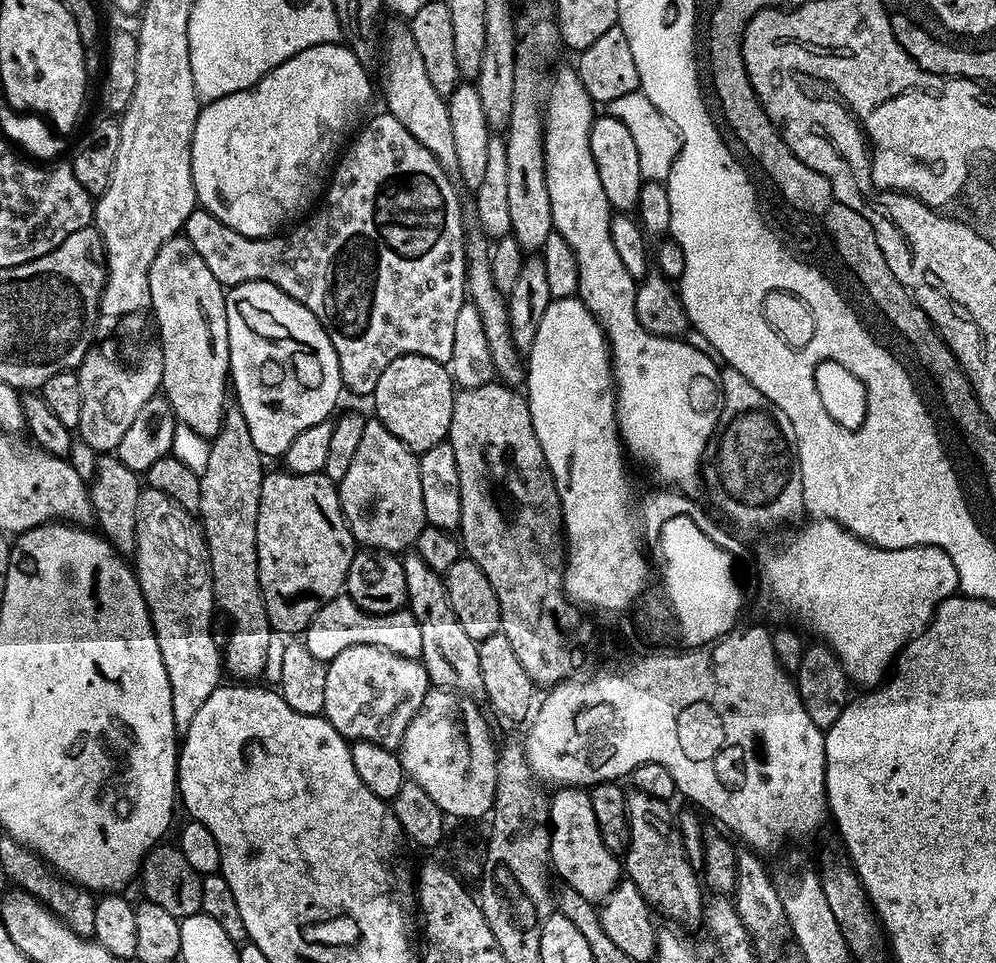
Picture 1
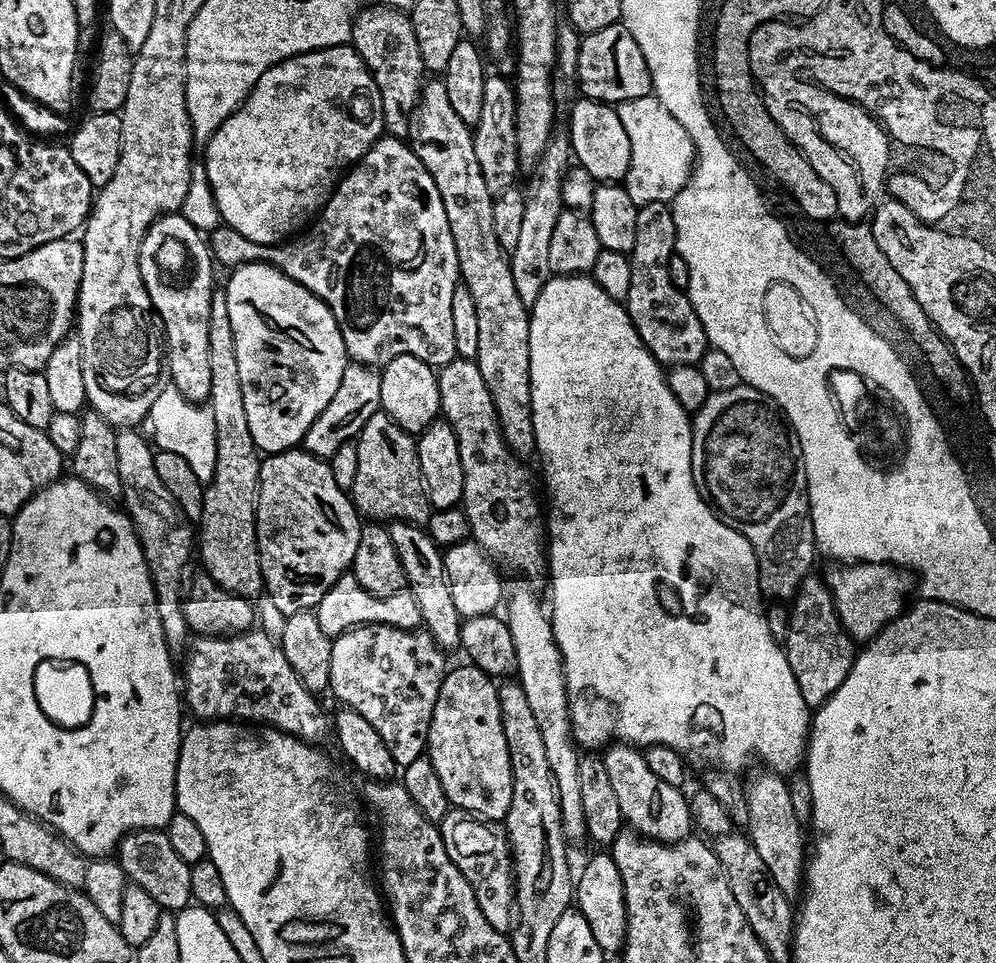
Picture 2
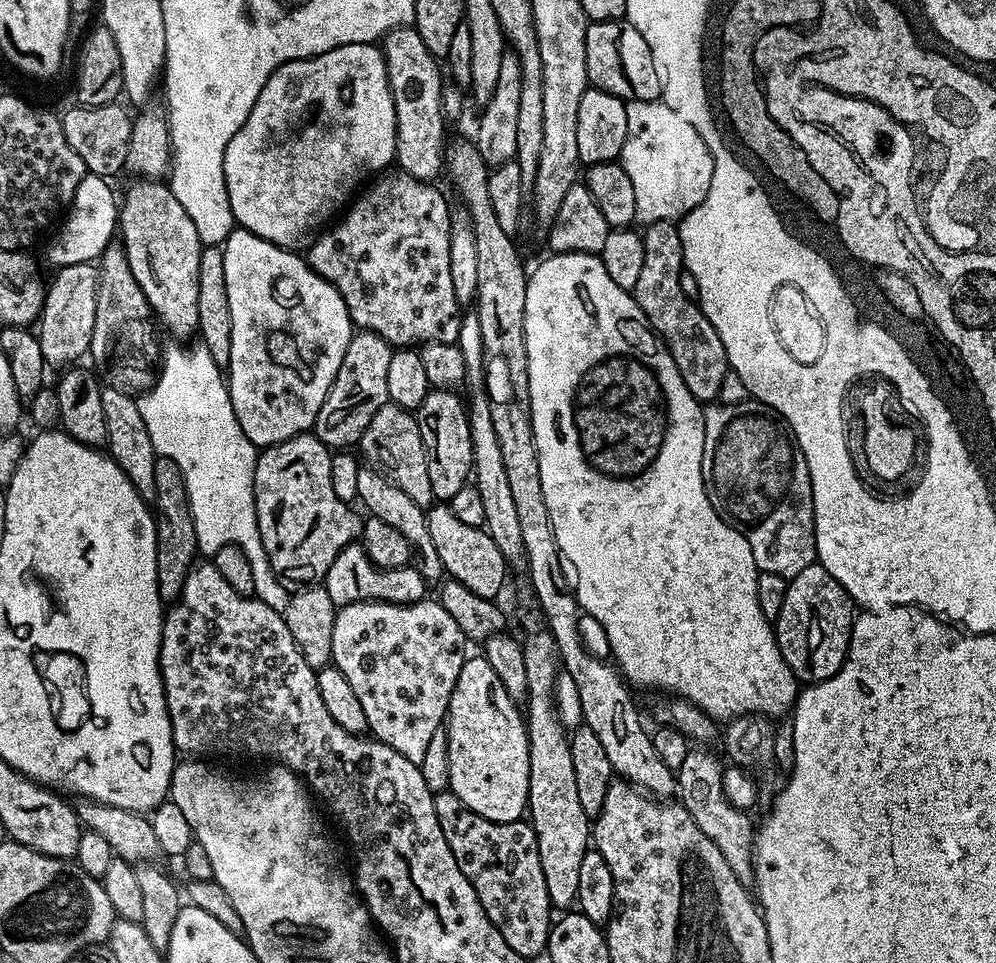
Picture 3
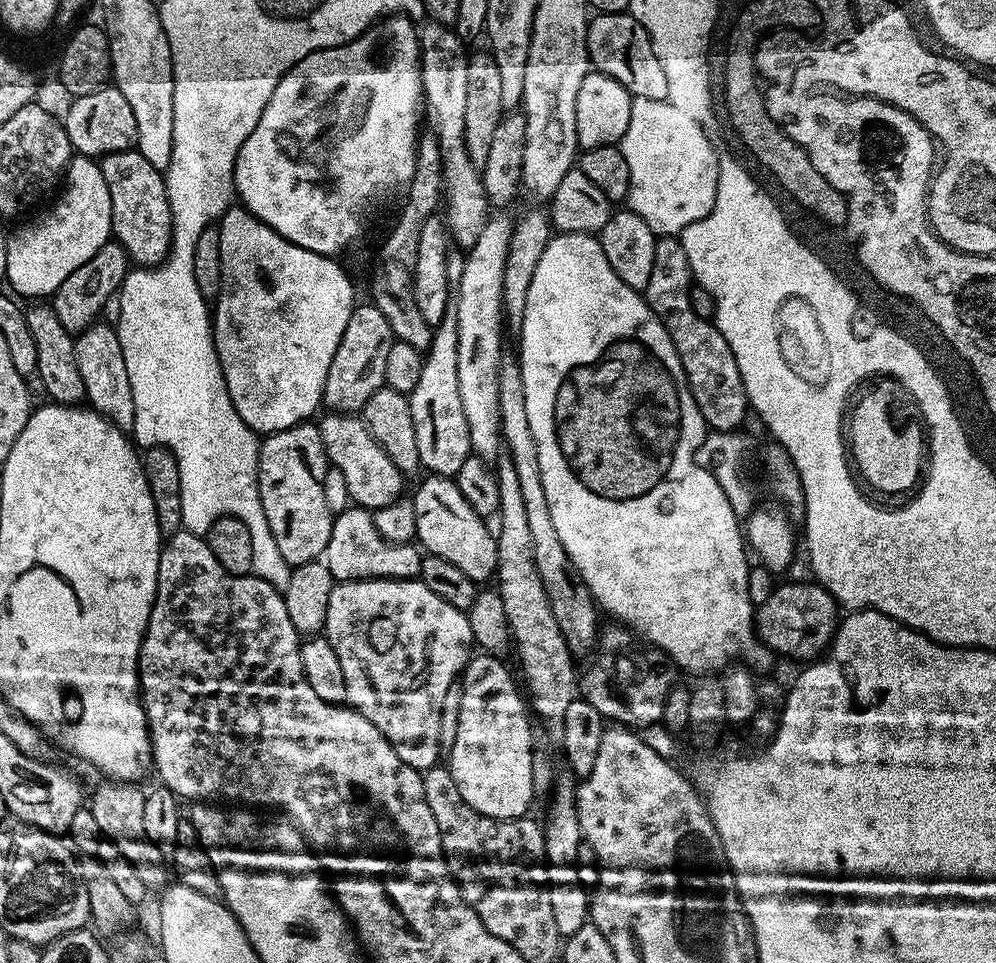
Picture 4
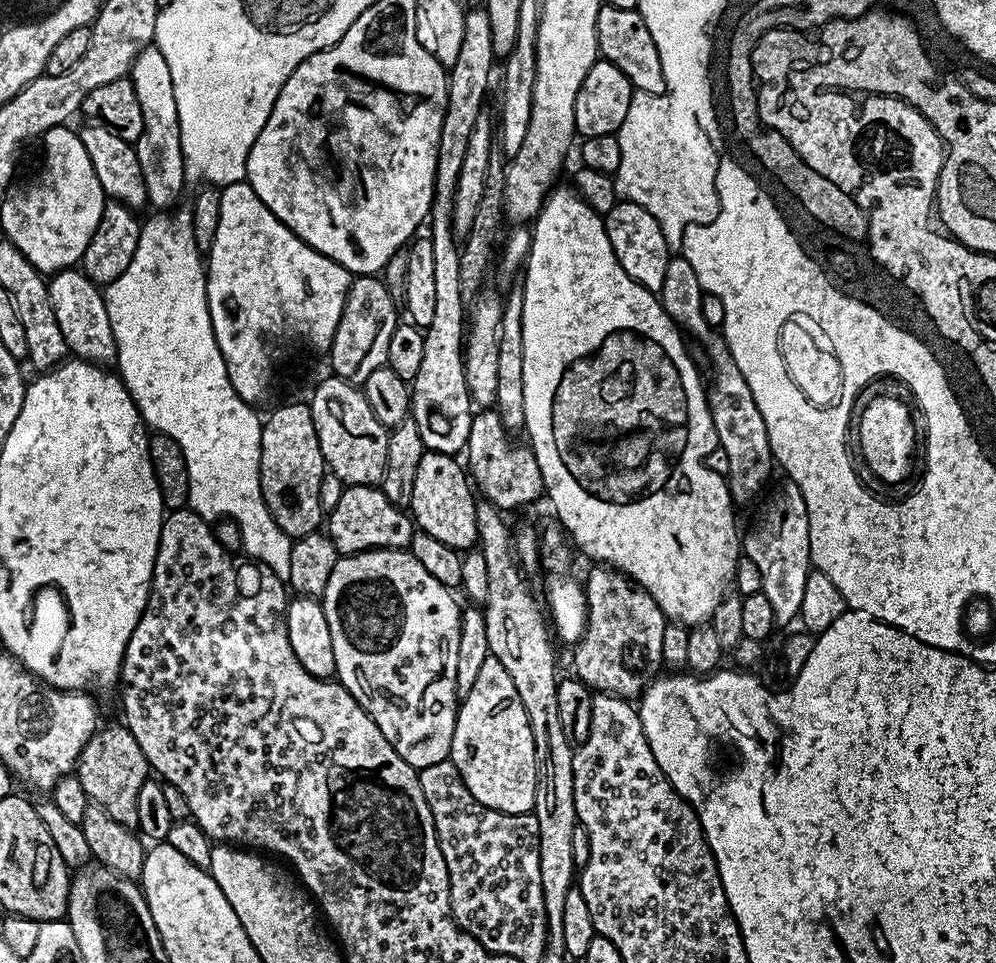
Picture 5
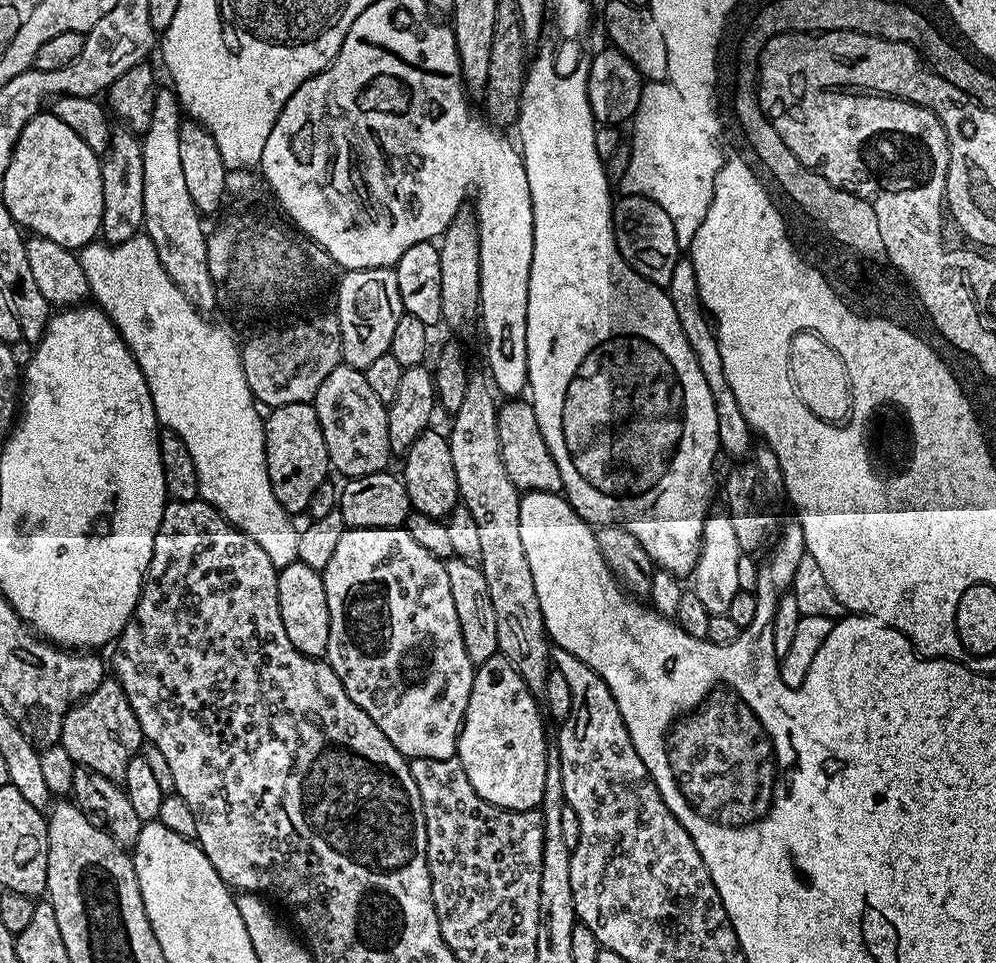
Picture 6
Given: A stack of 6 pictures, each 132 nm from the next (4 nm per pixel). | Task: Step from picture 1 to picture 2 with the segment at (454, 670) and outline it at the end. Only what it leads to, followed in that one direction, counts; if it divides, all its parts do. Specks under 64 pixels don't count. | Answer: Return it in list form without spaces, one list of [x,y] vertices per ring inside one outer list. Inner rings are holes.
[[[406,520],[391,521],[387,530],[398,550],[398,558],[402,558],[407,591],[414,594],[414,602],[418,602],[418,610],[422,610],[421,625],[432,635],[432,640],[441,650],[459,649],[462,618],[458,614],[458,606],[454,606],[454,598],[450,598],[450,586],[444,569],[444,552],[440,545],[428,537],[421,525],[409,524]]]

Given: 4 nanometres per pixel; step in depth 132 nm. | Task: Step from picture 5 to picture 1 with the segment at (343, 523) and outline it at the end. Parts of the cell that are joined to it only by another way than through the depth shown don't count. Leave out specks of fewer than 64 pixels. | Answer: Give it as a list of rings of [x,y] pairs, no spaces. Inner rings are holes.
[[[341,594],[335,596],[330,602],[326,602],[314,614],[307,628],[302,633],[302,643],[314,654],[314,658],[325,662],[338,658],[342,650],[350,650],[350,646],[378,646],[398,654],[402,658],[420,660],[422,654],[422,629],[418,627],[418,618],[410,610],[382,614],[370,614],[358,606],[347,596]]]

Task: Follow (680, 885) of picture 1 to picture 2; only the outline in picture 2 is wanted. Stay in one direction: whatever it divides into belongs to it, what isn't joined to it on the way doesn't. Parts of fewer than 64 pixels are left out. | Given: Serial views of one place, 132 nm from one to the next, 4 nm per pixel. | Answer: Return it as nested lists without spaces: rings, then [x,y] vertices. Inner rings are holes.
[[[616,742],[603,749],[602,759],[614,786],[614,794],[618,794],[618,810],[622,810],[624,823],[631,831],[639,832],[659,844],[677,844],[679,840],[693,835],[689,797],[683,796],[680,788],[670,786],[670,782],[662,782],[662,778],[646,766],[646,758],[639,747]]]

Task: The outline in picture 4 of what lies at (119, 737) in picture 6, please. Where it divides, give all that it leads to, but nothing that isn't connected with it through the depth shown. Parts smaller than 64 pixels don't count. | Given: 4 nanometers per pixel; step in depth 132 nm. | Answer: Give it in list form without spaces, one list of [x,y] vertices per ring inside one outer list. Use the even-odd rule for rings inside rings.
[[[105,779],[103,783],[93,790],[92,801],[90,801],[92,813],[100,827],[101,837],[118,846],[118,850],[138,870],[138,878],[142,878],[142,882],[146,882],[150,890],[163,889],[170,880],[169,869],[165,864],[166,852],[146,834],[145,789],[140,789],[139,783],[123,780]],[[163,860],[166,869],[164,869]]]

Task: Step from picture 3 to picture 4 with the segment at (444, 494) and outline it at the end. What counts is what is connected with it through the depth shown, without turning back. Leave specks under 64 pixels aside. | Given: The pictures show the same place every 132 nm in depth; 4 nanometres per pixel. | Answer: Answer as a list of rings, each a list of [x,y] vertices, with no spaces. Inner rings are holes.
[[[449,306],[442,322],[435,325],[418,386],[414,386],[408,401],[418,438],[421,469],[438,476],[455,477],[456,472],[462,470],[462,462],[473,455],[470,430],[466,430],[466,414],[462,414],[462,398],[458,394],[458,318],[455,307]]]

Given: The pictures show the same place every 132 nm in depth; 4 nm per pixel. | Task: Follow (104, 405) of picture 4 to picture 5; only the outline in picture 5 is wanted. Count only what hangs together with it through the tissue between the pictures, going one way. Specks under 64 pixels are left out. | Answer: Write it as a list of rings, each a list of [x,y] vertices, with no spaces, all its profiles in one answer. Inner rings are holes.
[[[79,267],[63,268],[48,280],[50,306],[54,306],[54,318],[58,318],[58,327],[62,329],[62,338],[66,338],[69,353],[75,359],[85,360],[94,366],[112,366],[116,363],[116,335],[110,330],[110,314],[106,312],[106,302],[101,285],[94,283]]]

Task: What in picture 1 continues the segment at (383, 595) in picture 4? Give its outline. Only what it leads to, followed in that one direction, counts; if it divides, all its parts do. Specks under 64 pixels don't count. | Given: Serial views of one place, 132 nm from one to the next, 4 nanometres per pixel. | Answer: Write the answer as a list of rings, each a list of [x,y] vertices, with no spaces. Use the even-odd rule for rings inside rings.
[[[363,644],[350,646],[350,650],[342,650],[338,658],[327,661],[327,666],[326,702],[322,715],[330,722],[330,726],[334,726],[334,730],[338,730],[338,734],[345,741],[365,740],[383,748],[399,749],[430,687],[423,663],[420,660],[402,658],[385,648]]]

